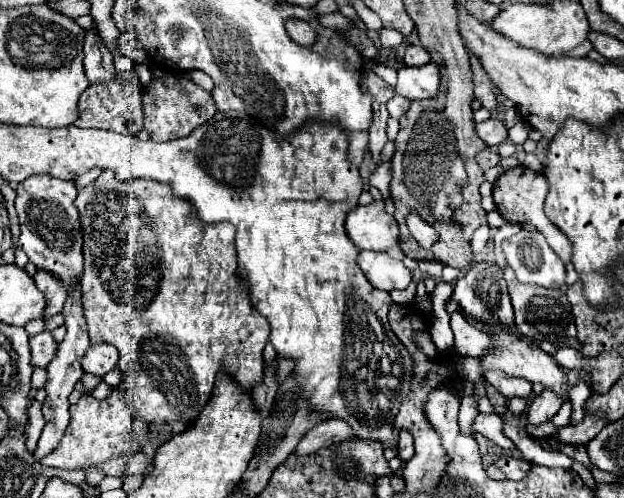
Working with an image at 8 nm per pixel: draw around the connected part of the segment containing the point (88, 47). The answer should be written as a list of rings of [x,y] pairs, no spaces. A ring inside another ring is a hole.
[[[86,30],[84,36],[84,68],[90,82],[106,82],[114,76],[114,62],[112,54],[104,46],[98,30]]]

